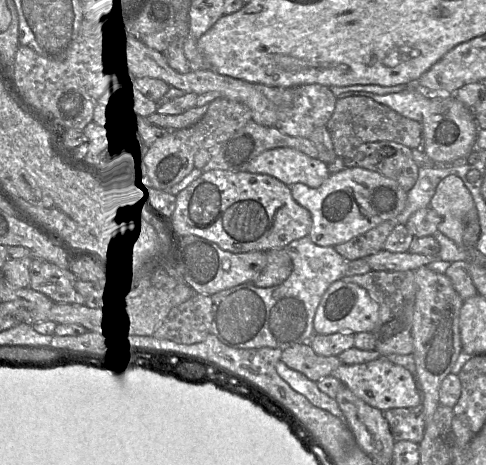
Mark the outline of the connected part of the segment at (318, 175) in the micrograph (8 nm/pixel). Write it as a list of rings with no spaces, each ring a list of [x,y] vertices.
[[[274,148],[261,153],[247,168],[247,172],[267,174],[288,186],[303,183],[320,187],[331,174],[328,165],[294,148]]]

